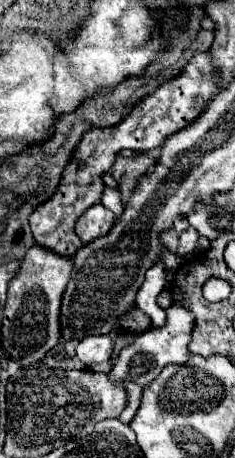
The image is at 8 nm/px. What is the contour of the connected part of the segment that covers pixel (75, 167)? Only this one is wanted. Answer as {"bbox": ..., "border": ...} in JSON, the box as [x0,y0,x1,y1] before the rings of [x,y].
{"bbox":[30,53,216,259],"border":[[[196,53],[194,59],[186,65],[186,69],[176,79],[166,81],[164,85],[158,87],[156,93],[140,101],[122,123],[112,127],[112,131],[108,129],[88,131],[82,137],[82,143],[78,145],[78,149],[74,151],[74,157],[70,159],[68,167],[64,169],[62,183],[52,195],[52,199],[36,207],[34,213],[30,215],[30,229],[34,233],[36,245],[56,255],[74,259],[74,255],[82,247],[82,241],[74,233],[74,225],[88,207],[92,207],[94,203],[100,203],[102,191],[104,191],[102,175],[112,167],[114,155],[122,149],[148,151],[148,149],[160,147],[168,137],[172,137],[174,133],[194,123],[216,93],[216,87],[212,81],[214,81],[214,69],[210,67],[210,55]]]}

